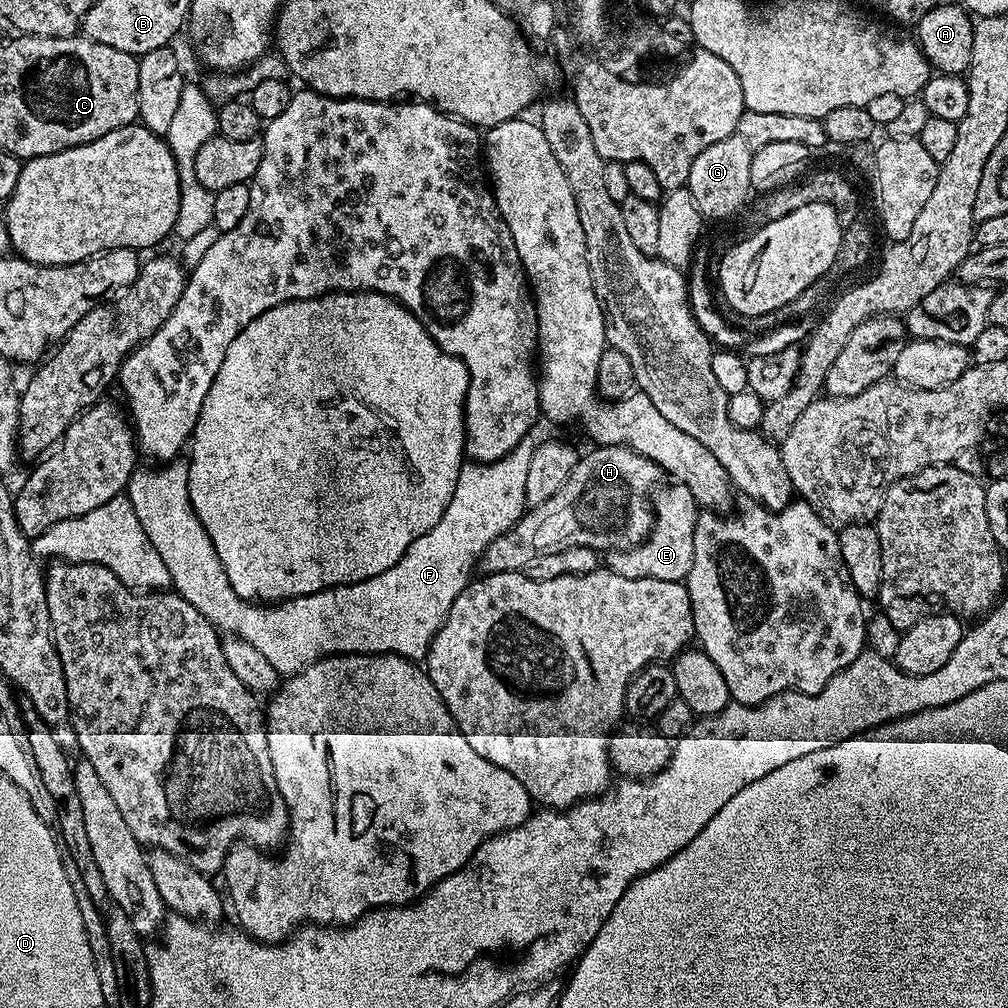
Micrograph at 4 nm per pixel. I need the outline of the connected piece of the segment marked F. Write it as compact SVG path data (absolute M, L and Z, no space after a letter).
M525 438L514 446L514 450L510 450L510 454L494 462L465 463L458 474L458 486L454 486L454 498L450 498L442 518L438 518L438 526L426 530L422 538L410 542L406 554L402 554L400 561L390 566L390 570L374 574L374 578L366 578L362 582L339 584L337 588L269 604L243 600L234 594L226 578L226 570L214 550L214 542L192 509L188 494L188 466L183 459L152 466L149 472L133 472L128 479L126 495L130 506L134 506L134 514L138 514L138 522L142 522L142 530L146 530L146 538L150 538L150 546L158 550L163 565L170 572L171 587L175 592L186 598L186 602L206 617L213 628L250 643L281 677L287 678L306 670L306 666L323 660L325 656L346 656L349 652L393 652L396 656L405 656L407 660L423 661L432 640L446 622L446 614L450 614L450 606L454 606L454 598L458 598L469 580L473 579L472 567L479 562L480 555L483 552L485 555L491 549L494 538L506 534L506 530L514 527L524 515L526 474L530 471L530 458L534 458L535 449L536 444Z

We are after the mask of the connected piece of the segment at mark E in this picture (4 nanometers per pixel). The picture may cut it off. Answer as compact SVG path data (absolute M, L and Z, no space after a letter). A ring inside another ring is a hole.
M672 482L669 488L657 487L652 497L652 529L638 546L621 552L609 552L606 567L622 578L662 578L666 582L688 579L690 562L694 562L694 526L698 505L686 486Z

